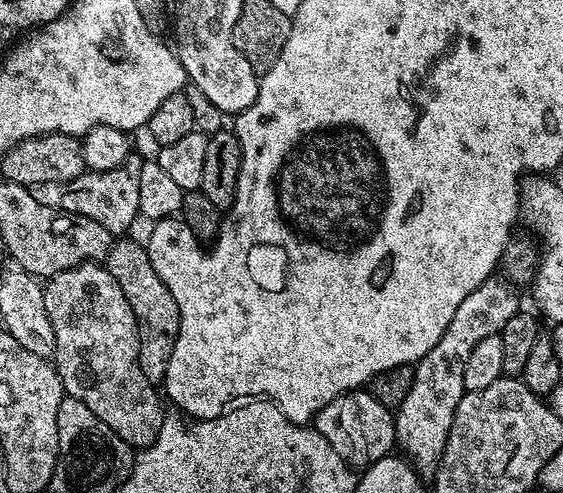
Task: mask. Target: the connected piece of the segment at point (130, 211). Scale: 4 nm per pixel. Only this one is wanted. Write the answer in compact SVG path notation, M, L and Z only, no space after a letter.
M126 167L105 170L104 172L84 171L76 180L66 184L38 185L37 195L41 202L59 208L62 212L81 214L101 222L105 230L113 234L123 234L127 227L139 216L139 178L134 171L127 172Z

